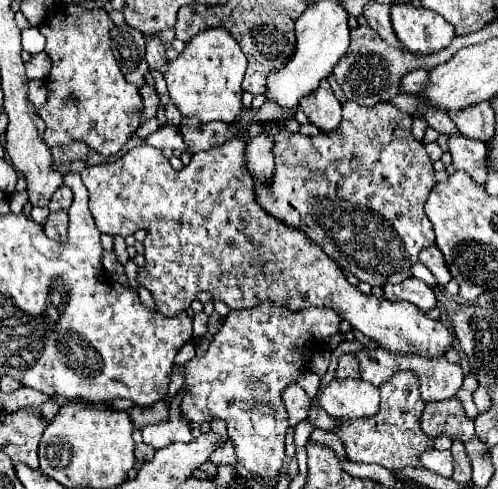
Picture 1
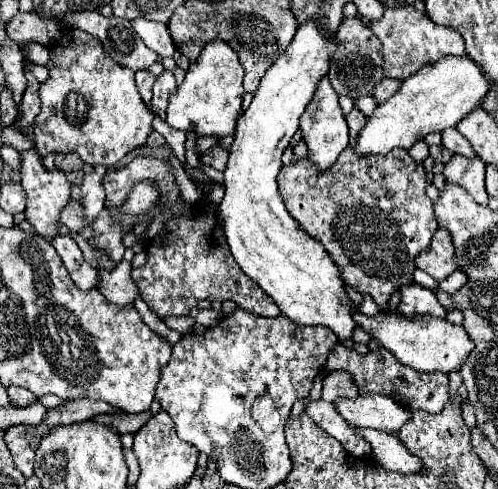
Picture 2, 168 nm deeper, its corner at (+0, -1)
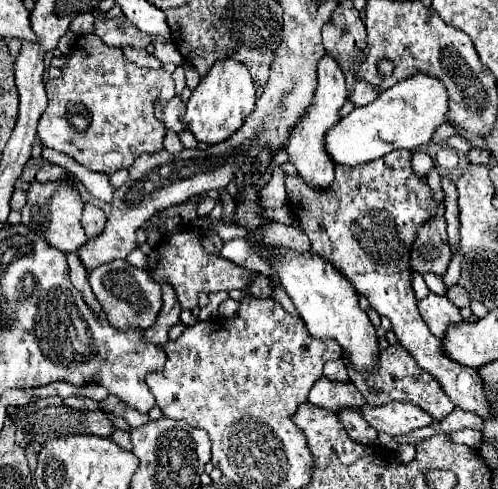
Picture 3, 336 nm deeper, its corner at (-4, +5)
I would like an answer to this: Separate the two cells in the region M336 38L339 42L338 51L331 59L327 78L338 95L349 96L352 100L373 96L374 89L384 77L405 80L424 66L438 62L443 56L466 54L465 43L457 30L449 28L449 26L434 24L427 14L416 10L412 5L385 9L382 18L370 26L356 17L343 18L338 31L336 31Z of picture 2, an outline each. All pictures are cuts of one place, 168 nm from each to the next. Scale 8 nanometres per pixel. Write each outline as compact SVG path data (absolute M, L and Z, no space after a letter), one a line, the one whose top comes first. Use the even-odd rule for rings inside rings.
M412 5L398 8L387 8L380 20L370 25L372 31L382 42L384 67L387 78L405 80L446 55L464 55L465 43L462 35L449 26L434 24L424 12L416 10Z
M356 17L342 19L341 25L336 31L336 38L339 42L338 51L331 59L330 70L327 74L334 91L338 95L349 96L352 100L373 96L377 84L385 77L382 42L366 22L362 22Z

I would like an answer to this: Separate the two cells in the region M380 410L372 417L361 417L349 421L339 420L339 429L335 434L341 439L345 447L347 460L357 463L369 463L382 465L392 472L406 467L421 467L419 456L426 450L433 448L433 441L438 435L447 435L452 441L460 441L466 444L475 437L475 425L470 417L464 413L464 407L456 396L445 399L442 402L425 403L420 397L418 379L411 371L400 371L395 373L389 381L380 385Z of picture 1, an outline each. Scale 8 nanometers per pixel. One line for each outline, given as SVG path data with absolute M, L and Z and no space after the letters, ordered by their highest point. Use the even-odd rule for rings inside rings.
M411 371L395 373L389 381L380 385L380 396L380 410L372 417L339 420L339 429L335 430L335 434L345 447L347 460L382 465L390 472L409 466L420 468L419 456L433 448L434 443L420 426L425 401L420 397L416 375Z
M456 396L442 402L425 403L420 426L432 442L438 435L447 435L452 441L466 444L475 437L475 425L464 412L464 407Z

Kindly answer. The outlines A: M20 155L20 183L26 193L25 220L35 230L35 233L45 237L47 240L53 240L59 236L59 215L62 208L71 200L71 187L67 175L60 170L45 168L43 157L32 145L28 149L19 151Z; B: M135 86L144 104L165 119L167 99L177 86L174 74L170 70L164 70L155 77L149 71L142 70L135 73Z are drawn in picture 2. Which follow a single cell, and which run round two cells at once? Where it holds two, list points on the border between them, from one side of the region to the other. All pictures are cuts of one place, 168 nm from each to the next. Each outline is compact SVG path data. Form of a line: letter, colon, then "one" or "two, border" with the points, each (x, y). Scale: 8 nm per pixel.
A: one
B: two, border (155, 77), (151, 87), (151, 108)

